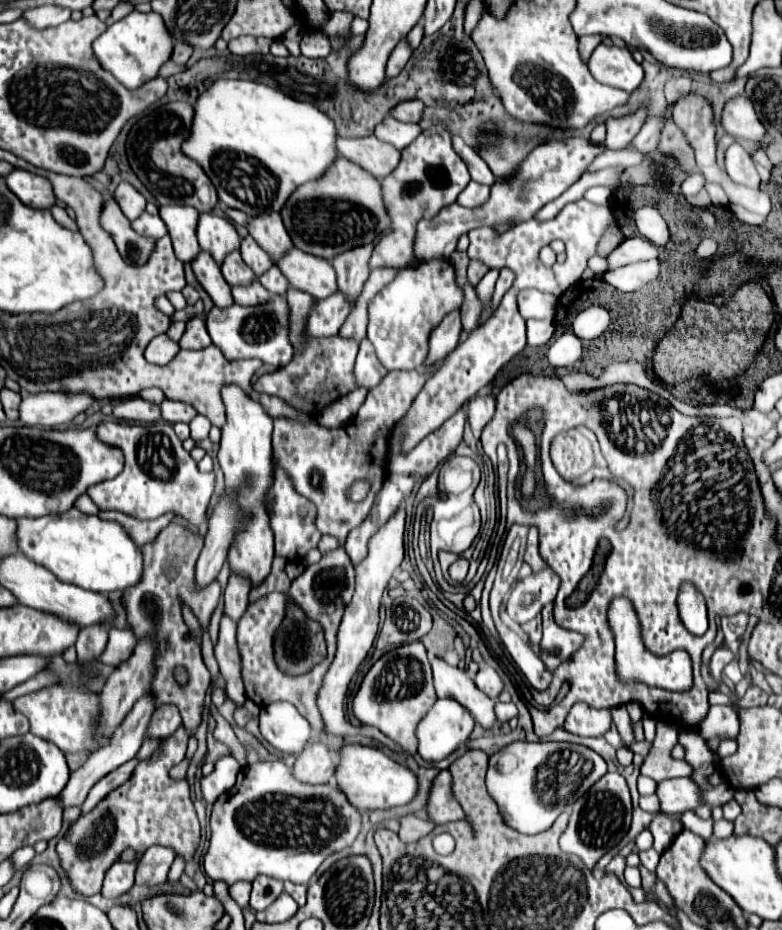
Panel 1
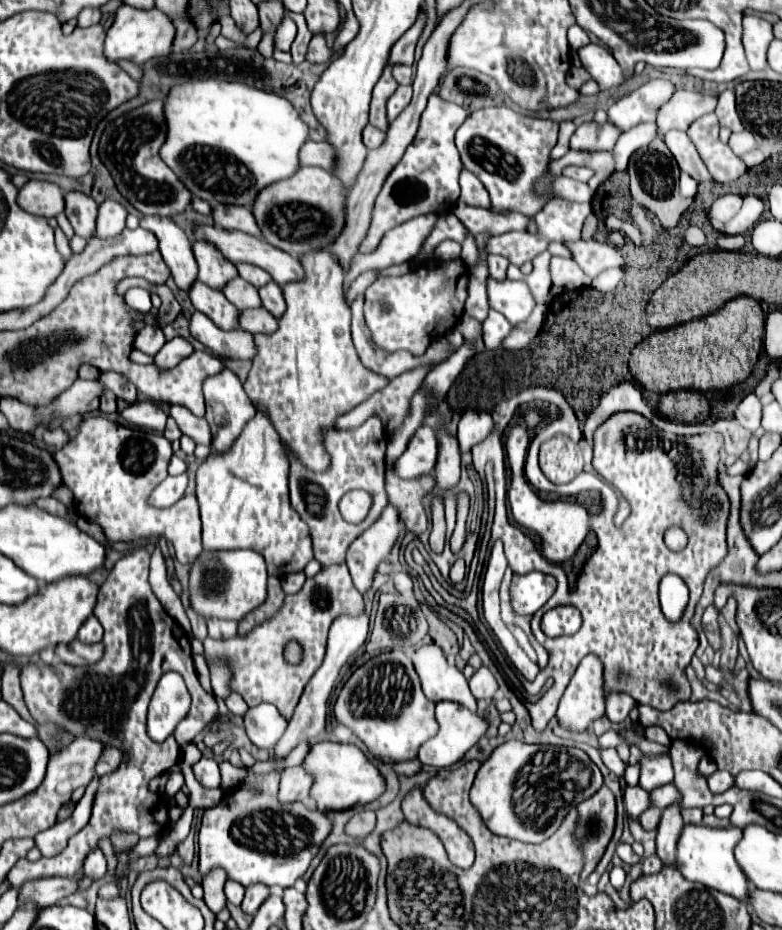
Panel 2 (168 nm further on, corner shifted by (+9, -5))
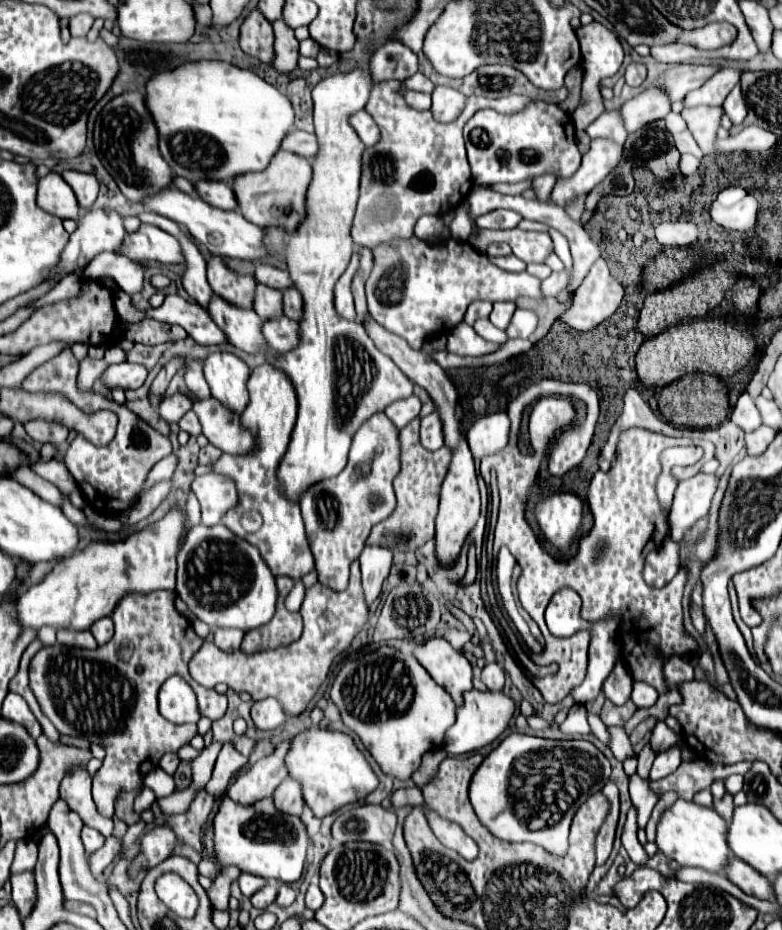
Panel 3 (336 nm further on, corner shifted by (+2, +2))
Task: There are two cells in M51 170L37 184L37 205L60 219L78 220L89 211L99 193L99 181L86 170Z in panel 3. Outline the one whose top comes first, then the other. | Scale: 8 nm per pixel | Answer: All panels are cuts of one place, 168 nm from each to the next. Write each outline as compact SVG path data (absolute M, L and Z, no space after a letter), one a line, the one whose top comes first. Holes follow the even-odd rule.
M71 168L72 171L60 171L64 181L70 184L72 191L74 191L78 205L82 210L82 213L89 211L96 201L96 197L99 193L99 181L96 176L91 174L90 171L86 170L78 171L77 169Z
M51 170L37 184L37 205L60 219L78 220L82 210L72 187L64 181L60 171Z

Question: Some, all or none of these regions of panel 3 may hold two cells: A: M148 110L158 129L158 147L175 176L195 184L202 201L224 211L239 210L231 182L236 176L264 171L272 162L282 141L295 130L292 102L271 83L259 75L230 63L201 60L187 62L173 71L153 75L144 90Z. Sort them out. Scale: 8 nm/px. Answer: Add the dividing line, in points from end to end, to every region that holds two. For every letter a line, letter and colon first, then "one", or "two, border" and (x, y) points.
A: two, border (194, 183), (202, 179), (222, 180), (230, 184)

